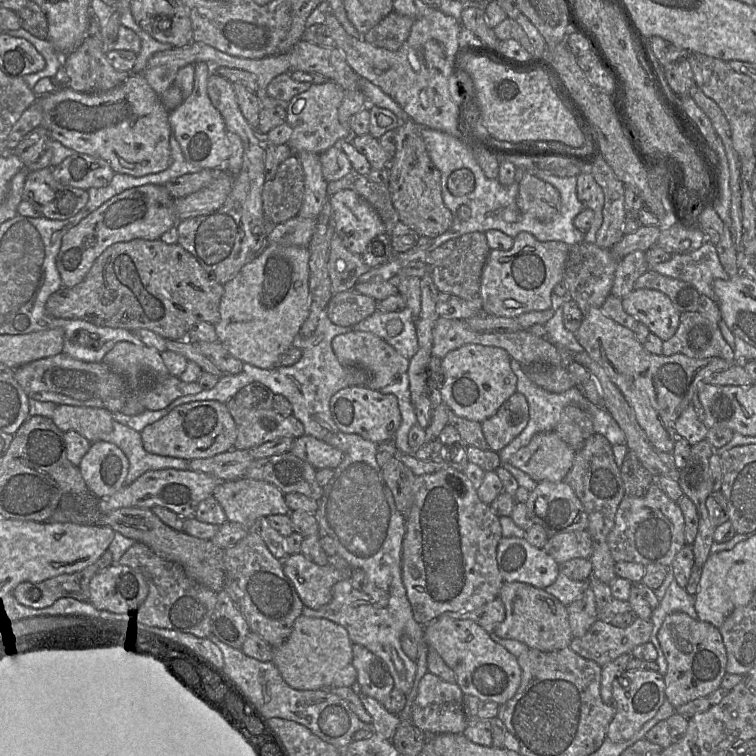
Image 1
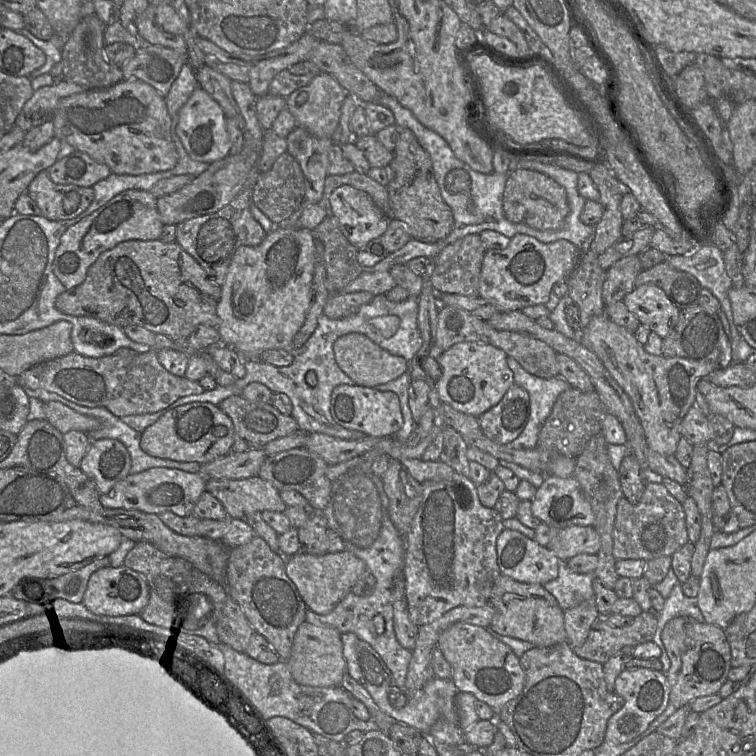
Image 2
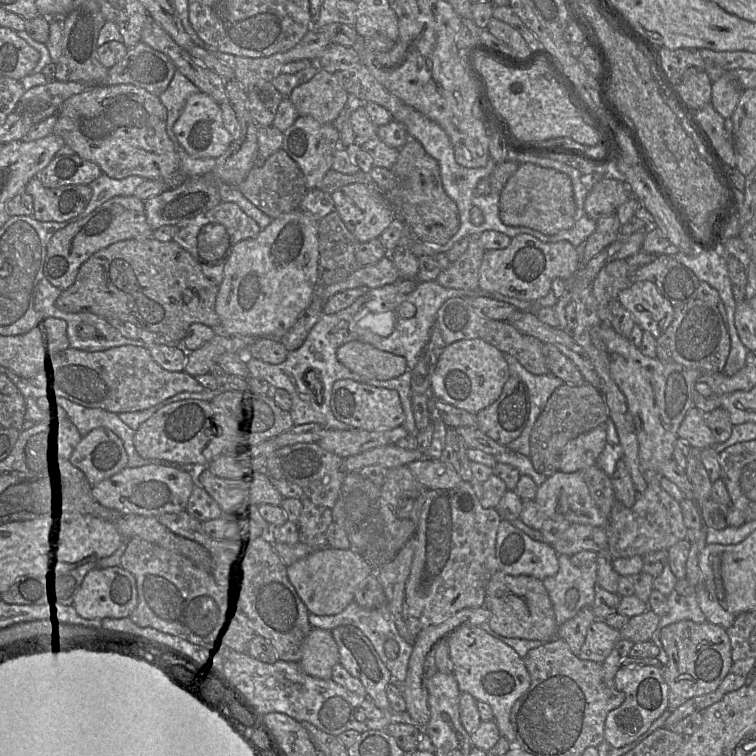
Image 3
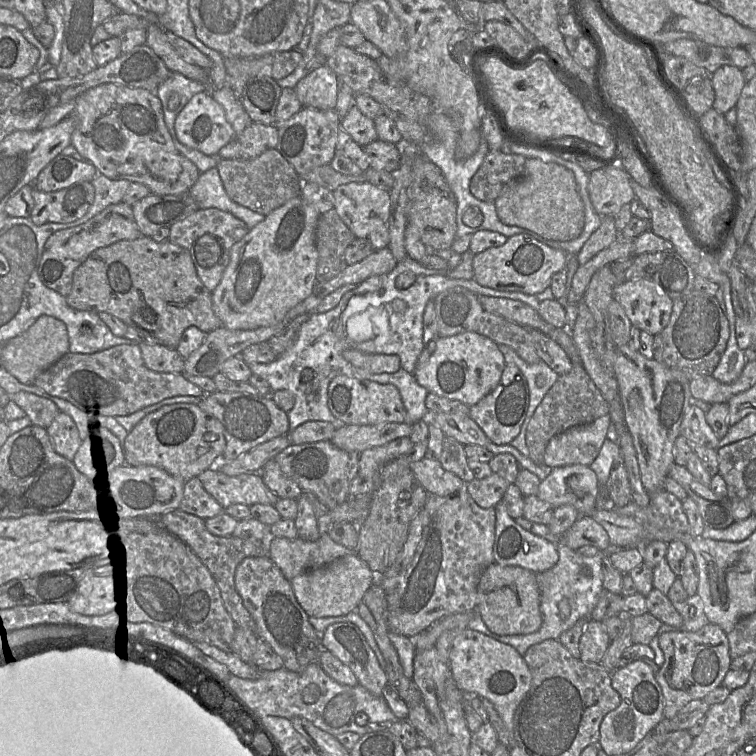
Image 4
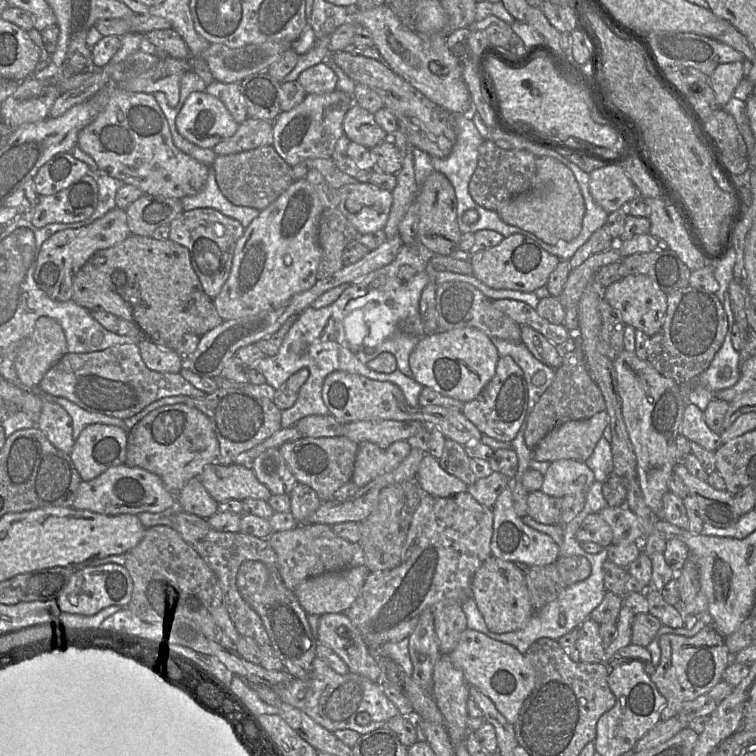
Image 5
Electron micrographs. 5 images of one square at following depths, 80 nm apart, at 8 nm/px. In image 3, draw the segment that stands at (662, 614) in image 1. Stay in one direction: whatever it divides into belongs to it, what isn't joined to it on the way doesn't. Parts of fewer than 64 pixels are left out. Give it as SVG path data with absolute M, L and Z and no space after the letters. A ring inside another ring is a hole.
M673 590L667 597L667 601L669 612L667 615L660 617L658 627L651 638L651 642L659 649L657 659L664 667L668 662L668 656L660 641L661 630L670 624L680 621L692 621L697 624L703 624L707 621L699 607L696 592L693 595L683 597Z

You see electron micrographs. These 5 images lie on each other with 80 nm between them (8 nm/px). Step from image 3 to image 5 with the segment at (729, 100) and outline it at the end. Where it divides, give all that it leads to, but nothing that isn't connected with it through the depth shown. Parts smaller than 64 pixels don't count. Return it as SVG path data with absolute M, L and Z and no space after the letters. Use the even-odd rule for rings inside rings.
M743 62L720 64L709 78L719 108L723 108L732 98L734 90L744 78Z

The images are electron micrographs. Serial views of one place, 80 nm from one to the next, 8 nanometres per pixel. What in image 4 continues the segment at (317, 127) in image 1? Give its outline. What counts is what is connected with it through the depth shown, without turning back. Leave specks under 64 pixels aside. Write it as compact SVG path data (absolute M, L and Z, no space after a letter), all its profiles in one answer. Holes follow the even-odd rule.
M326 64L302 78L294 91L303 107L318 110L335 109L339 78Z

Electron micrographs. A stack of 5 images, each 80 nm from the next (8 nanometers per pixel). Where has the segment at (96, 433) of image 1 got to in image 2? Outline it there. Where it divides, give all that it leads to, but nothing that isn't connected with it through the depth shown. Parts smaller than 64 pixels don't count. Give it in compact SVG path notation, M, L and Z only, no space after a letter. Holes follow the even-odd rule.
M49 401L44 405L47 421L62 435L69 431L89 433L101 425L97 418L78 413L60 402Z

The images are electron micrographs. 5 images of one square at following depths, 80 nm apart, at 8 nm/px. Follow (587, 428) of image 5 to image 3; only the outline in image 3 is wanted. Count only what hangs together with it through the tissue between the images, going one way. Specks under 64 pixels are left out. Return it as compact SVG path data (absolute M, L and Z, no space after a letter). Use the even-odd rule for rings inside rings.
M604 423L570 440L561 451L559 471L573 473L595 465L607 443L606 430Z

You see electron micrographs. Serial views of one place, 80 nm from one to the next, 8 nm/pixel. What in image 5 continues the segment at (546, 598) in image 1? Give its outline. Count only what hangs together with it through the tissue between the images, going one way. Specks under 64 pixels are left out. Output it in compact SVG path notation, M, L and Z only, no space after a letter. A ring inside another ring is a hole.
M490 556L472 579L472 597L486 626L493 633L504 634L521 630L535 613L523 569L516 563Z

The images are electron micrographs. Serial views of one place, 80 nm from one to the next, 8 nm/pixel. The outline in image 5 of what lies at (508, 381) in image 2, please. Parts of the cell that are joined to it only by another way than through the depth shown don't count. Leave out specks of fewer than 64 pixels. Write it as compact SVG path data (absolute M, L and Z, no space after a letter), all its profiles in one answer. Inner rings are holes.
M473 327L456 328L449 331L436 331L422 337L409 357L413 378L423 387L464 403L475 399L495 374L499 359L497 348L491 339L481 330Z

